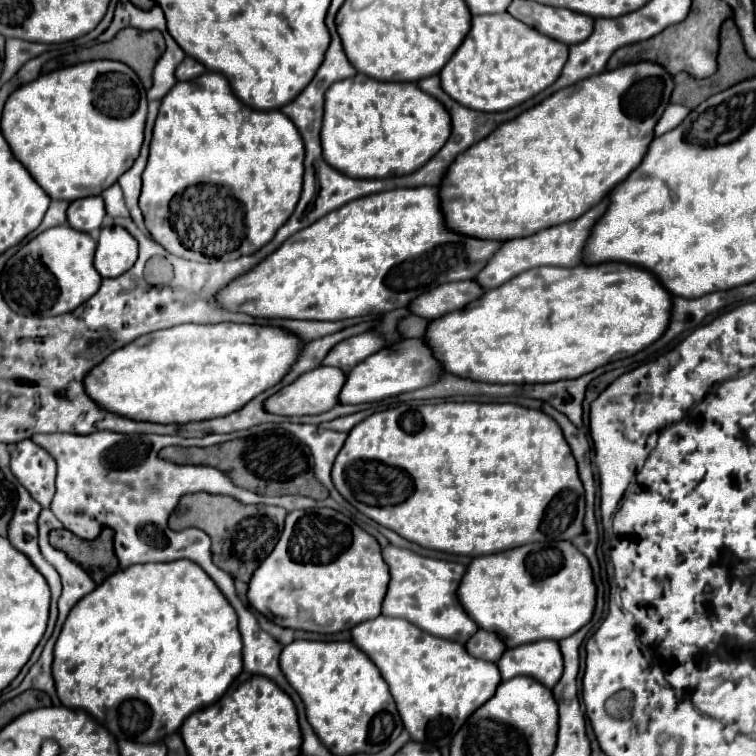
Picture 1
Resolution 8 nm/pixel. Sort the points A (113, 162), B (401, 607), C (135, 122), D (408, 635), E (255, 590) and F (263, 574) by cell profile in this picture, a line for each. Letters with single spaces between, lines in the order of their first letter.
A C
B
D
E F

